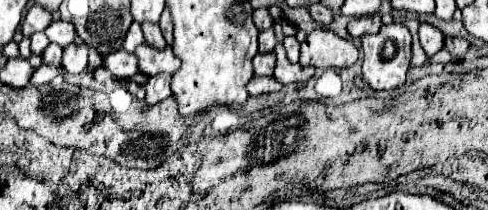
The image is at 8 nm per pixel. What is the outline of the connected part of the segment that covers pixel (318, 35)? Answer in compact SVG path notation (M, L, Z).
M314 30L302 42L300 64L320 68L350 68L358 60L358 48L330 30Z

